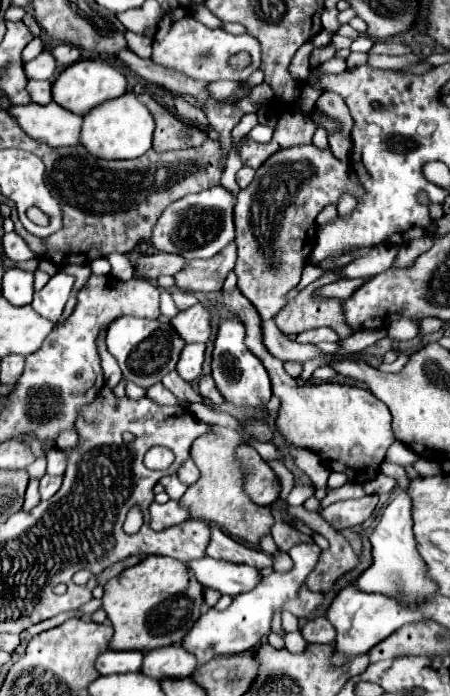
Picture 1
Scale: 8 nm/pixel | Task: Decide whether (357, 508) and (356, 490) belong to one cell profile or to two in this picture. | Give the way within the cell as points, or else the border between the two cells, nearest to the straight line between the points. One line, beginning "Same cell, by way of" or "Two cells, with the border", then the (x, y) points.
Two cells, with the border (321, 509), (327, 508), (329, 505), (331, 505), (331, 503), (336, 503), (340, 500), (362, 498), (366, 495)

